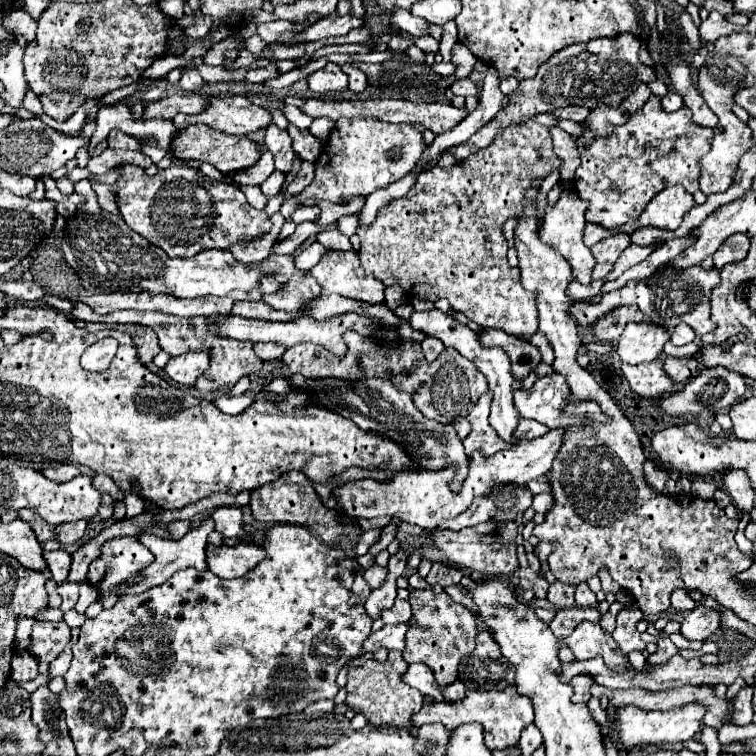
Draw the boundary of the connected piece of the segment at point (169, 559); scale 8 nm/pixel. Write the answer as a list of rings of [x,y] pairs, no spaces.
[[[208,515],[206,519],[204,519],[204,525],[198,525],[196,529],[190,529],[182,539],[178,539],[178,541],[174,541],[174,539],[162,539],[162,537],[156,537],[156,535],[150,535],[150,533],[140,533],[138,537],[140,537],[140,541],[144,541],[144,545],[154,553],[154,563],[148,567],[148,569],[144,569],[142,573],[144,573],[144,581],[140,581],[140,583],[136,583],[136,585],[132,585],[132,587],[128,587],[128,589],[124,589],[124,591],[120,591],[120,593],[142,593],[142,591],[146,591],[146,589],[150,589],[150,587],[156,587],[156,585],[160,585],[160,583],[164,583],[164,581],[168,581],[176,571],[180,571],[180,569],[186,569],[186,567],[194,567],[194,569],[202,569],[202,571],[206,571],[208,569],[208,565],[206,565],[206,553],[204,553],[204,549],[206,549],[206,539],[208,539],[208,535],[214,531],[216,527],[214,527],[214,521],[212,521],[212,517]]]

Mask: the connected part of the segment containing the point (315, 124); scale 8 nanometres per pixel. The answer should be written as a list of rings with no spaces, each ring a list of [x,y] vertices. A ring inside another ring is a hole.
[[[328,117],[314,119],[314,121],[312,121],[312,127],[310,127],[310,133],[312,133],[314,137],[318,137],[320,141],[324,141],[324,139],[328,137],[328,133],[330,133],[332,125],[334,125],[334,121],[332,121],[332,119],[328,119]]]

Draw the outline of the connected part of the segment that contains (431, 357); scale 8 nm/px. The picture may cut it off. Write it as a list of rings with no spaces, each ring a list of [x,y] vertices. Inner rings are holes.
[[[431,336],[426,337],[420,344],[424,358],[428,363],[435,361],[438,355],[445,349],[439,339]]]

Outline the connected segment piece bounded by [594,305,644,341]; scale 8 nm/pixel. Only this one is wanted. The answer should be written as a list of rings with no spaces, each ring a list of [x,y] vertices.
[[[636,305],[616,307],[614,311],[610,311],[594,323],[594,335],[602,341],[616,341],[624,331],[624,325],[630,321],[644,321],[644,313],[640,313]]]

